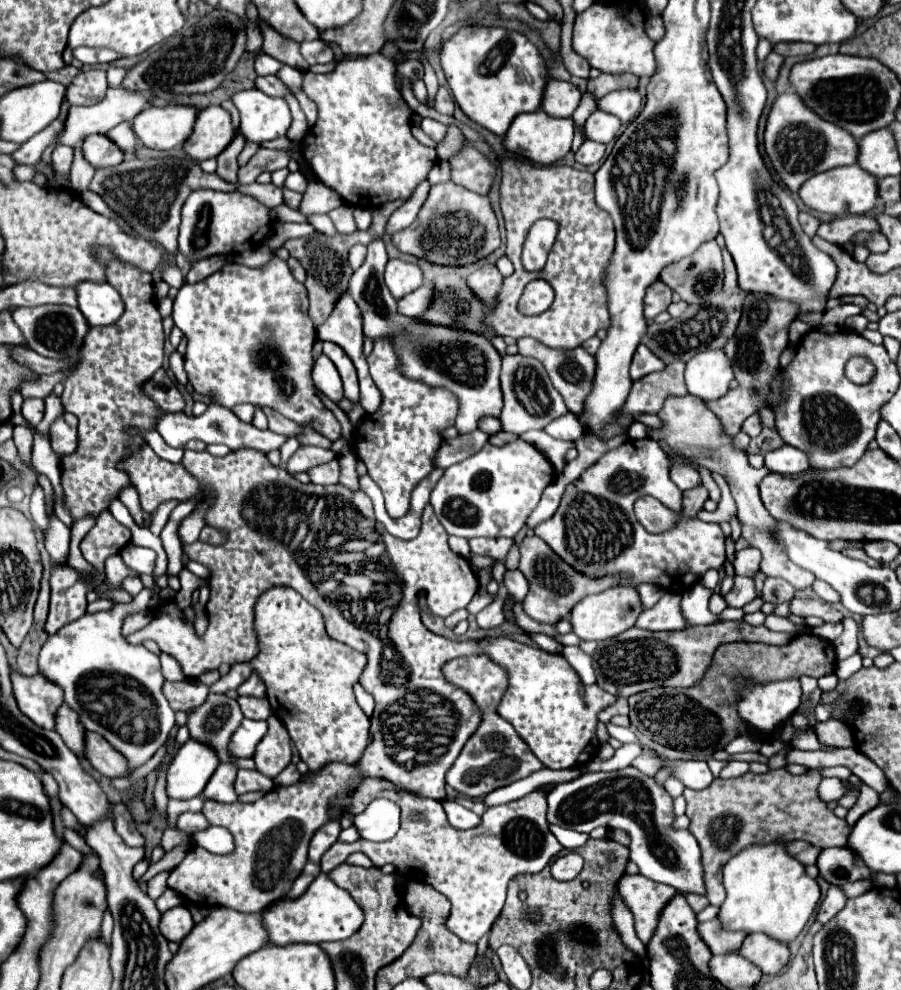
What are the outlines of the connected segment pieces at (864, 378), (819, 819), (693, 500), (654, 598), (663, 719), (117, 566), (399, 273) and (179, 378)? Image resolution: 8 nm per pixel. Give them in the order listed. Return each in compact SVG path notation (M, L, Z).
M852 356L852 360L848 360L846 364L846 376L856 384L868 384L874 374L876 368L872 368L872 362L864 356Z
M784 768L770 770L766 774L746 772L740 778L716 778L704 790L684 790L686 816L690 818L690 832L700 844L706 898L710 904L720 906L724 902L722 866L750 844L770 844L774 840L806 840L818 848L846 846L848 822L836 818L826 802L818 798L820 772L808 770L802 776L792 776Z
M698 486L694 490L686 490L683 492L682 516L688 518L696 518L696 514L702 510L702 504L706 502L708 492L704 490L704 486Z
M642 584L642 586L638 586L638 592L644 600L644 606L652 606L659 601L666 590L652 584Z
M798 634L784 646L770 646L770 644L750 644L750 642L732 642L722 644L712 658L710 674L702 678L696 686L690 688L652 688L646 692L638 692L628 698L630 702L630 724L638 728L646 738L670 746L674 750L682 750L692 754L698 760L708 760L708 756L714 754L714 750L724 750L730 740L738 736L738 730L744 734L748 732L748 726L738 718L736 714L736 684L732 682L732 672L746 674L750 680L768 682L768 680L786 680L786 678L800 678L802 674L820 678L826 674L832 674L836 668L836 654L834 646L828 640L816 638L814 634Z
M120 556L118 558L110 558L104 564L104 568L106 568L106 584L110 588L120 586L126 576L136 576L134 572L128 572L128 568L124 568L124 560L120 560Z
M390 260L386 266L386 274L384 274L386 286L392 292L392 296L396 300L400 300L402 296L418 290L424 284L424 274L422 270L412 264L412 262L404 262L404 260Z
M174 352L170 356L170 370L172 370L172 374L174 374L174 378L180 386L188 384L188 378L186 378L186 372L184 372L184 358L178 352Z

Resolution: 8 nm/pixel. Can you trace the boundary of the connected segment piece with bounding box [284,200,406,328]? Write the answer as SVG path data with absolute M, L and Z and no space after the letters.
M396 200L396 202L388 202L380 208L374 208L372 216L374 216L374 222L372 222L372 228L368 232L354 232L354 234L340 234L336 232L334 236L326 236L326 234L320 234L320 232L314 232L306 238L296 238L296 240L288 240L284 246L288 248L290 256L296 258L304 270L306 270L306 290L308 290L308 298L310 298L310 316L312 316L312 322L314 326L318 328L334 310L336 306L336 300L340 300L342 294L348 292L348 280L352 276L352 268L348 264L348 252L354 244L368 244L372 238L380 238L384 236L386 232L386 222L390 218L390 214L400 208L406 200Z

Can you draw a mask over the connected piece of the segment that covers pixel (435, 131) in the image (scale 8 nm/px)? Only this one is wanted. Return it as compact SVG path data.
M424 118L422 120L422 130L434 140L434 142L442 142L444 136L446 136L446 126L436 122L436 120L430 120L430 118Z

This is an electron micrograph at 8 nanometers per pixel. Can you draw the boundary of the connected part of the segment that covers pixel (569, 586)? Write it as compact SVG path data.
M526 536L520 544L520 570L530 582L530 592L524 600L526 614L540 622L540 624L556 624L560 618L568 616L570 610L588 594L598 594L610 586L618 586L624 576L584 576L582 572L576 572L572 566L564 564L556 552L550 550L538 536Z

